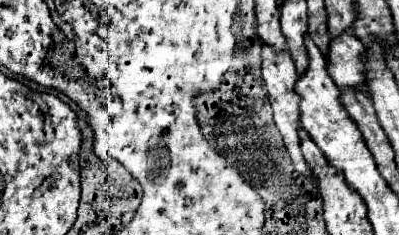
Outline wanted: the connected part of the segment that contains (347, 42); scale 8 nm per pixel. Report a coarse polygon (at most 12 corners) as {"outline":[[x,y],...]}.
{"outline":[[331,39],[327,71],[339,89],[365,89],[363,43]]}

